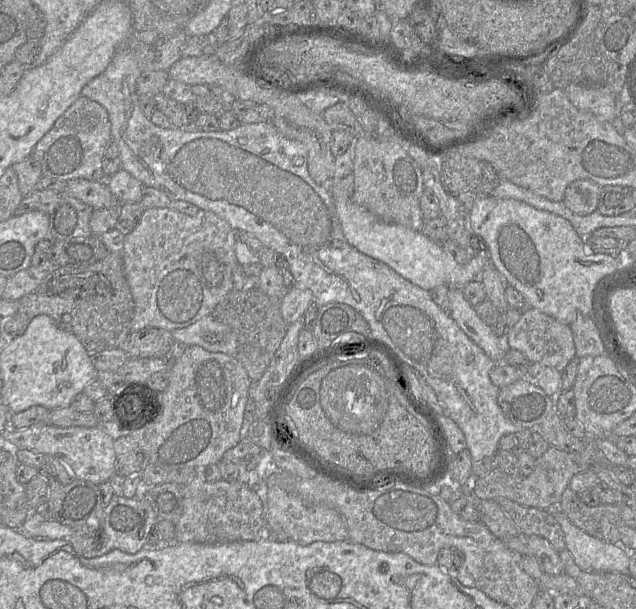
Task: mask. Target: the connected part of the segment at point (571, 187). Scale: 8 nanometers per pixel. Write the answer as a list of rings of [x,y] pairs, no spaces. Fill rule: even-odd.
[[[578,179],[567,186],[563,203],[575,214],[588,215],[597,210],[600,192],[597,183]]]

